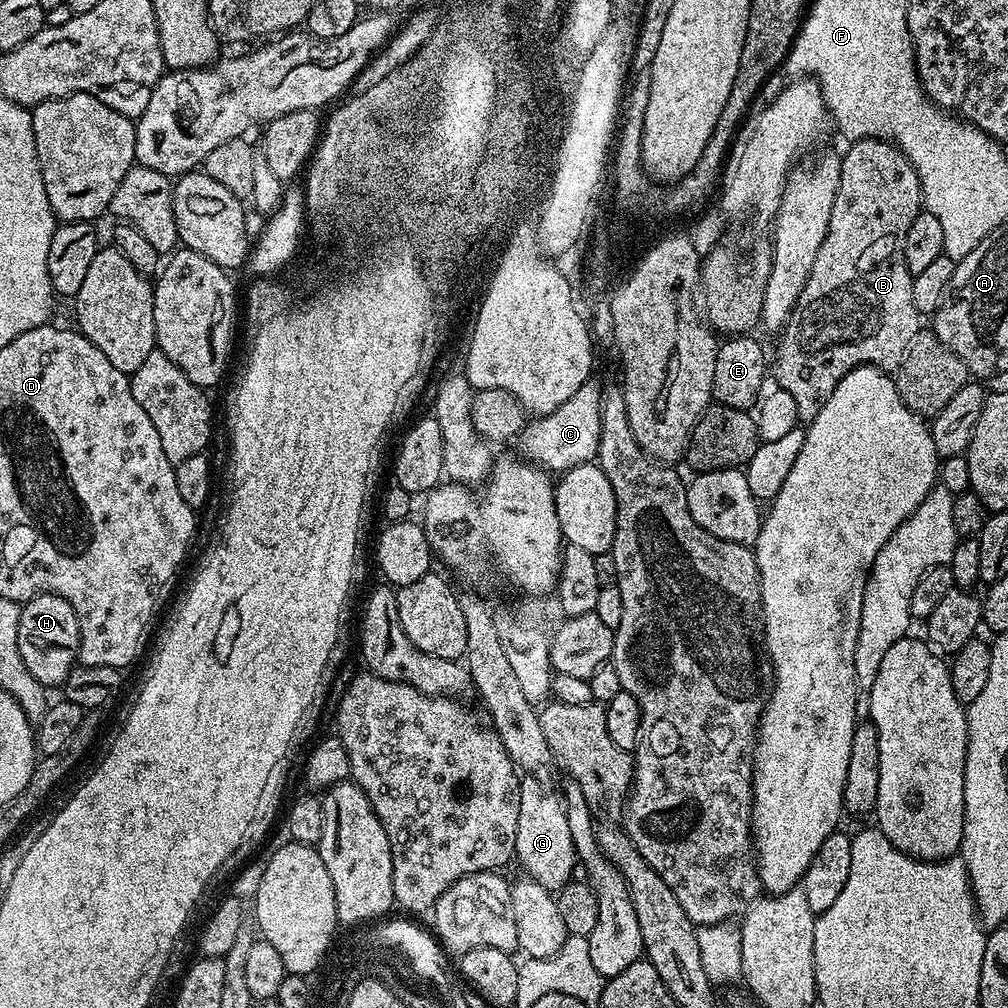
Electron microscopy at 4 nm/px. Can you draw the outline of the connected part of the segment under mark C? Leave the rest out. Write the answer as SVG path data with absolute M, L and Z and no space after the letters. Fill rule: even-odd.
M590 378L585 384L578 386L578 390L574 390L574 394L570 394L570 398L566 398L566 402L558 406L558 410L525 423L524 431L518 437L519 455L549 474L563 474L579 464L593 463L602 434L601 391L601 385L596 385L595 379Z

